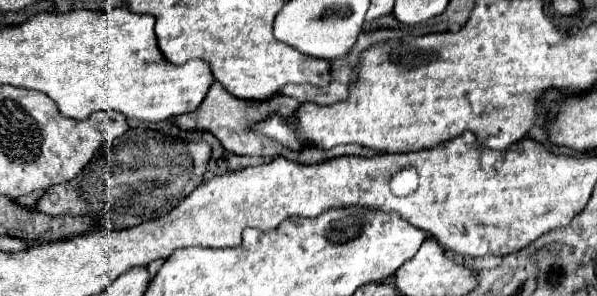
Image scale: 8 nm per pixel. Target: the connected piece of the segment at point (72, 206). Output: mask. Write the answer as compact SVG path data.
M147 127L129 129L123 137L105 143L79 177L47 189L47 193L37 203L37 211L49 215L101 215L105 221L97 221L97 227L111 227L111 229L141 225L147 219L165 215L167 209L173 209L173 205L177 205L179 199L187 197L193 187L201 185L209 157L211 157L211 145L205 141L189 143L179 137L171 137Z

